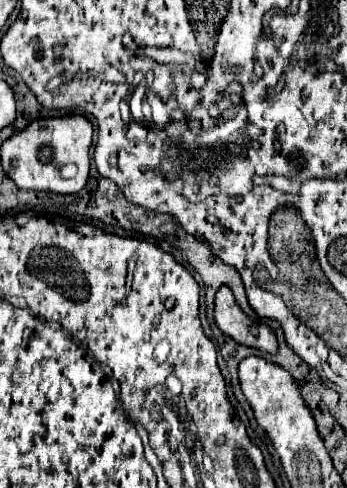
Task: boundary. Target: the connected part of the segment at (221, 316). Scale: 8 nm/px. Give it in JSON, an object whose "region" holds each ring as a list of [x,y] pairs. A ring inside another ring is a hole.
{"region":[[[222,285],[214,301],[214,321],[218,329],[240,345],[260,349],[264,353],[276,353],[276,335],[262,323],[254,323],[234,301],[230,287]]]}

